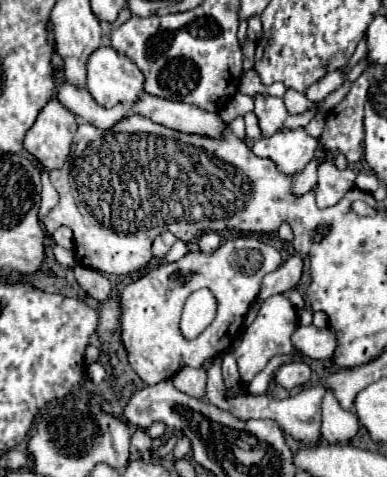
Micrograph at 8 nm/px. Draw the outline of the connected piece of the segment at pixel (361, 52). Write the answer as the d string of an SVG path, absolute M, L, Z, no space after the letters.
M363 39L363 41L357 45L357 51L353 53L353 57L351 57L351 59L347 61L347 65L343 67L343 71L345 71L345 73L349 73L349 71L353 69L353 65L355 65L355 63L359 63L359 61L365 57L365 53L367 53L367 41Z

